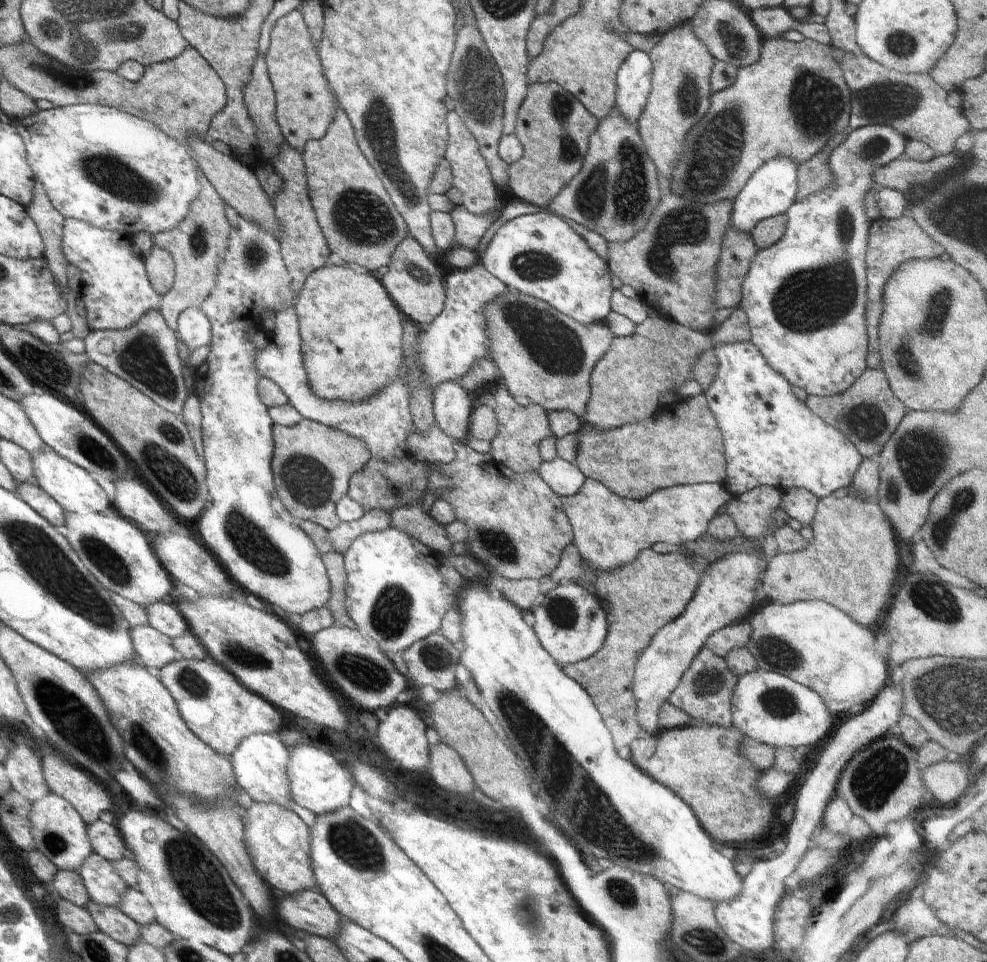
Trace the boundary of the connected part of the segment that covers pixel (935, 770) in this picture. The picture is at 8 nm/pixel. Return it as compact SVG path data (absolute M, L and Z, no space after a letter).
M947 761L922 767L919 769L920 776L926 784L926 788L934 794L934 806L938 802L950 802L958 800L964 794L968 783L967 768L963 762Z

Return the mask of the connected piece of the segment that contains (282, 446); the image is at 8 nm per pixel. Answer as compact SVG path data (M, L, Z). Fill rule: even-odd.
M290 404L270 408L268 413L273 423L275 450L271 468L278 499L294 520L306 520L322 526L326 531L333 530L340 522L335 512L336 502L347 495L350 478L356 472L360 472L372 457L368 446L360 438L354 438L346 432L309 419L303 419Z

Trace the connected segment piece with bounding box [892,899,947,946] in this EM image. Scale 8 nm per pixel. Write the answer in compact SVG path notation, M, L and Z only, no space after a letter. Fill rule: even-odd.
M922 899L908 901L894 911L892 916L897 931L912 944L924 934L938 932L945 934L947 926L933 913L933 910Z

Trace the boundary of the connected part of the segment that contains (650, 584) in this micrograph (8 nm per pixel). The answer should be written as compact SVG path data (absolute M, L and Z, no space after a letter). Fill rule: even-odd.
M571 543L562 550L559 564L550 576L557 584L564 578L592 582L595 595L607 614L608 635L602 648L591 658L568 664L562 670L590 694L612 735L616 750L629 746L640 736L646 736L637 718L633 691L635 666L656 632L686 610L700 584L701 570L694 568L685 556L692 557L694 564L704 564L706 560L690 554L690 549L683 545L679 547L679 552L672 550L667 554L657 554L652 548L642 550L631 563L593 576L582 569L584 560Z

